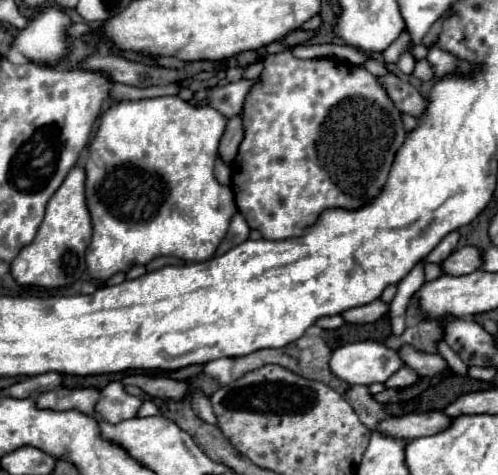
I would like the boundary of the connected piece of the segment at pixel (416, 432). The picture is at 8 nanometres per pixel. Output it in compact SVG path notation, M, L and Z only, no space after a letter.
M426 412L426 414L406 414L406 416L392 416L378 424L376 432L386 434L390 438L420 438L420 436L432 436L440 430L444 430L450 424L450 418L442 412Z

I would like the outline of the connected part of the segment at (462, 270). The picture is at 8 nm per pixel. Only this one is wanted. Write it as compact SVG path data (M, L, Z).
M464 246L460 250L454 250L440 266L442 266L444 274L462 276L462 274L470 274L470 272L478 270L480 264L482 264L480 250L476 246Z

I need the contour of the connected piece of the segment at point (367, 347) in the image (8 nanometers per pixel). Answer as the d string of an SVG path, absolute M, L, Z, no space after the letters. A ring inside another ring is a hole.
M368 340L336 348L330 356L328 366L336 378L348 384L370 386L374 382L386 382L406 364L396 350Z

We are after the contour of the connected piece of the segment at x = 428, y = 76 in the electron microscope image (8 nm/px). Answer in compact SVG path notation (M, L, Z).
M418 60L416 68L414 68L414 76L420 78L420 80L432 80L434 74L432 74L432 68L430 68L430 64L426 60Z

